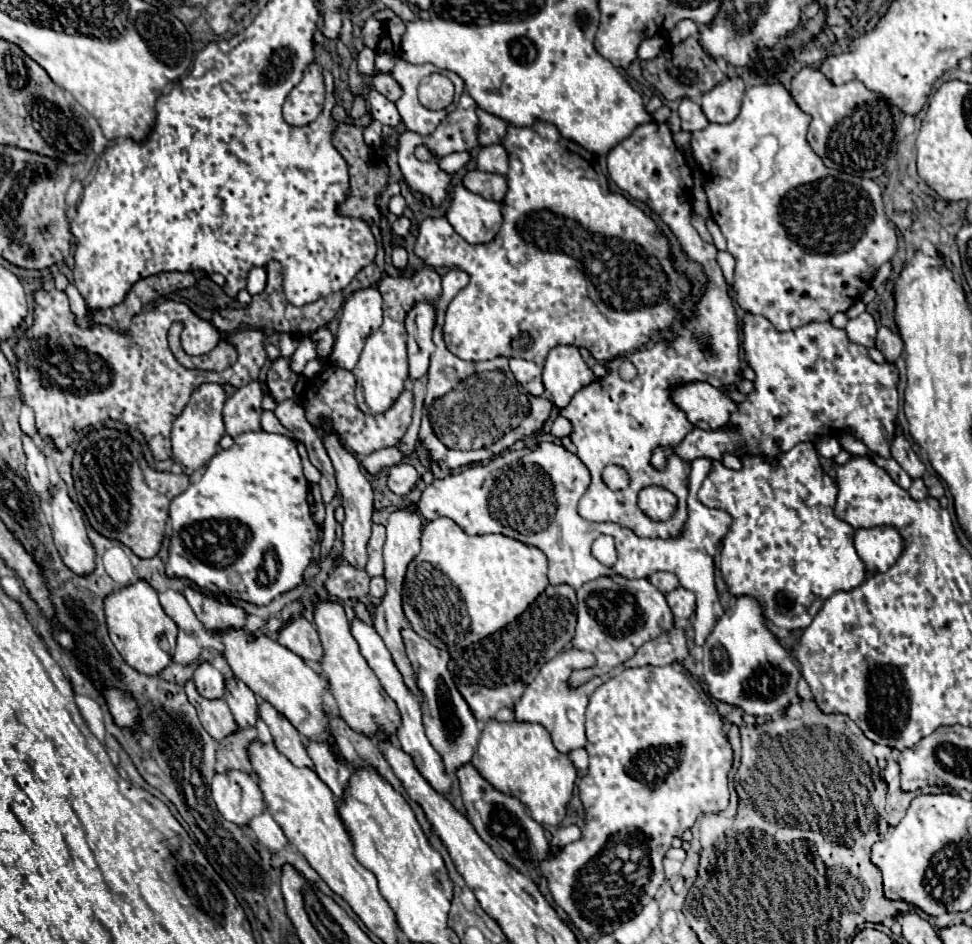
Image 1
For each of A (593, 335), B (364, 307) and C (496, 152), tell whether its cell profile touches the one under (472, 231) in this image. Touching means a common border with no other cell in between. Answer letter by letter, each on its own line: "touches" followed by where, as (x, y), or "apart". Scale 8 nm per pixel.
A: touches (472, 242)
B: apart
C: apart

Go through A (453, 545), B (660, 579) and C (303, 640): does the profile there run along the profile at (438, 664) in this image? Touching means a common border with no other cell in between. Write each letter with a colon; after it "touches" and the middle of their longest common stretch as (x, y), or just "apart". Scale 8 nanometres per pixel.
A: touches (429, 641)
B: apart
C: apart

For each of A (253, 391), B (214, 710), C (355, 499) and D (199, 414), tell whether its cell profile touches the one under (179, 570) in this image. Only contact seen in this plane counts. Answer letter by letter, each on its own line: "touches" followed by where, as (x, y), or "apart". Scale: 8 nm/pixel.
A: touches (246, 432)
B: apart
C: apart
D: touches (211, 457)

